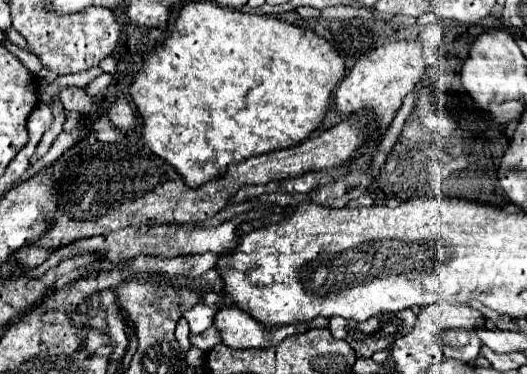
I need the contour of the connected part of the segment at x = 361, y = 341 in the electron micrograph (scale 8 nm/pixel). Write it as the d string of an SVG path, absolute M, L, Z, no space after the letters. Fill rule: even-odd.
M410 311L392 313L382 323L372 323L372 319L364 323L354 323L352 319L332 317L330 319L330 333L338 339L350 343L358 357L370 357L374 351L388 349L400 335L406 335L414 327L416 315ZM376 327L376 329L374 329Z

